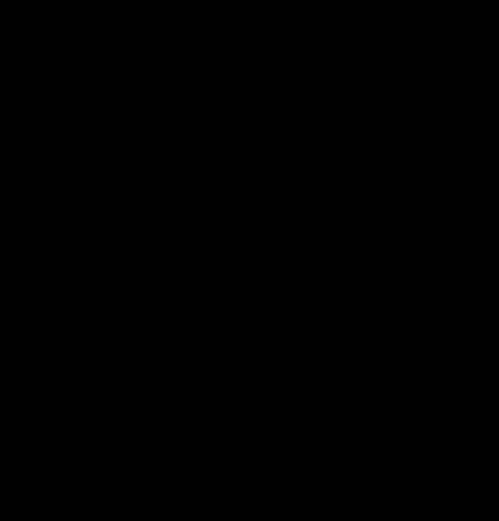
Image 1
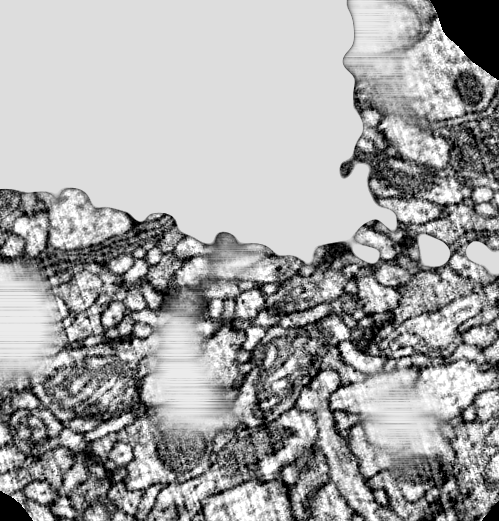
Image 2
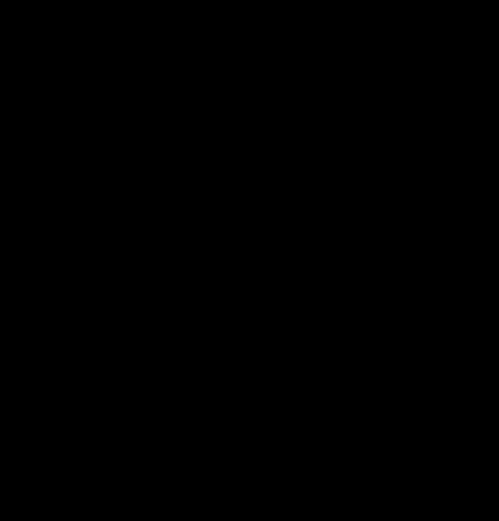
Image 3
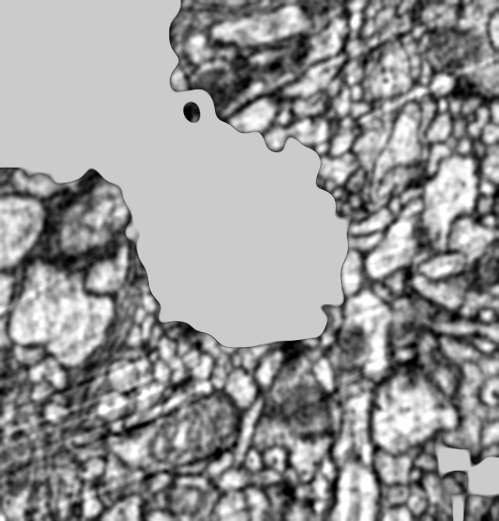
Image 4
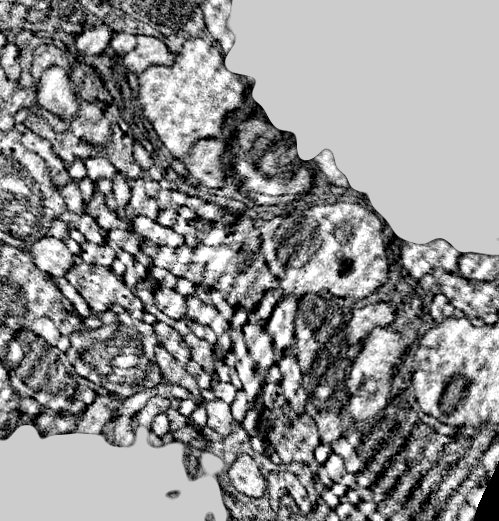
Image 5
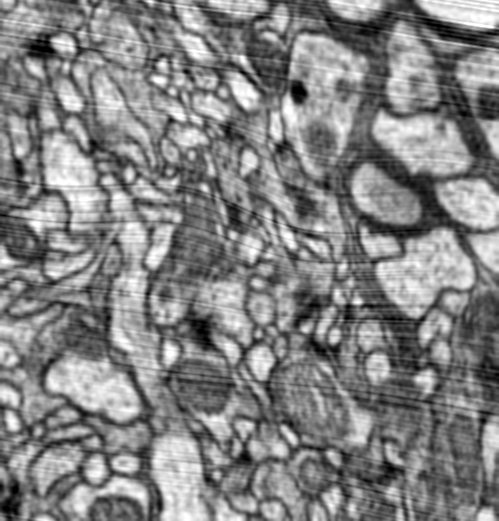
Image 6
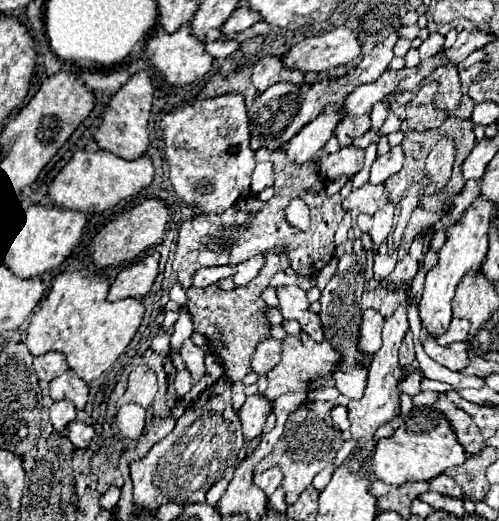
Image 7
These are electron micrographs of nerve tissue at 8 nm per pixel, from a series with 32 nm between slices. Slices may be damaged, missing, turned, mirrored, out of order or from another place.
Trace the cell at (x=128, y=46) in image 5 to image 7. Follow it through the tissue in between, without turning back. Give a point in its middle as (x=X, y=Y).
(x=62, y=414)

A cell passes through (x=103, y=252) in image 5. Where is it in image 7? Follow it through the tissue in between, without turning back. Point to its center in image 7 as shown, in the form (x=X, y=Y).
(x=269, y=353)

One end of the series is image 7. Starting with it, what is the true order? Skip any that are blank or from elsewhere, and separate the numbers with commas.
7, 6, 4, 2, 5

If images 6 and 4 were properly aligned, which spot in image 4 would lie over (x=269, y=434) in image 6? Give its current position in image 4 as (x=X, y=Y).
(x=247, y=463)

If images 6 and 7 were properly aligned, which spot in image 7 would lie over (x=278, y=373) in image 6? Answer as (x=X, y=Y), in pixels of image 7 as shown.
(x=234, y=425)

